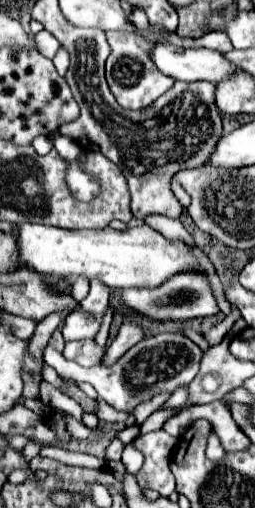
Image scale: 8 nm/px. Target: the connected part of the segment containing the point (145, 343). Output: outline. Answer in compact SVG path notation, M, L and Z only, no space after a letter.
M159 333L153 337L147 337L133 345L115 365L97 365L97 367L81 367L73 361L67 361L59 351L55 351L51 345L43 351L43 361L51 365L61 377L71 377L73 381L89 381L99 399L109 403L117 411L131 413L139 403L153 399L159 393L173 393L179 387L185 387L193 381L193 377L199 373L199 361L203 351L185 335L181 333Z

